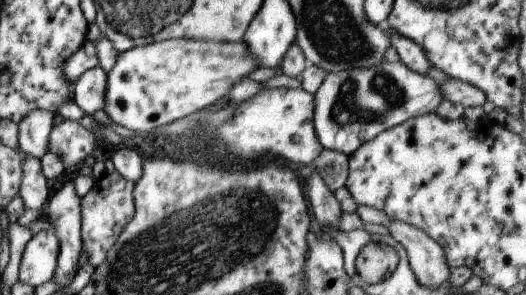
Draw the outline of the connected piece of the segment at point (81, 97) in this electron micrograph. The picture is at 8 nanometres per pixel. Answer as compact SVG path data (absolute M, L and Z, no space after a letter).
M100 65L84 72L74 83L72 99L84 114L102 117L106 102L107 73Z

